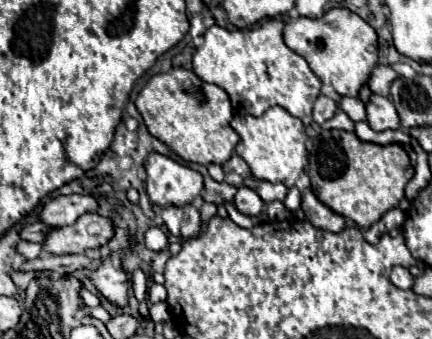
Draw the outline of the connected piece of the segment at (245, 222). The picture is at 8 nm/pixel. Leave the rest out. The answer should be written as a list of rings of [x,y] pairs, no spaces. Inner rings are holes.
[[[226,203],[225,207],[227,209],[228,215],[232,221],[242,228],[251,229],[252,227],[266,222],[268,217],[266,214],[262,213],[257,217],[250,217],[240,213],[233,203]]]

